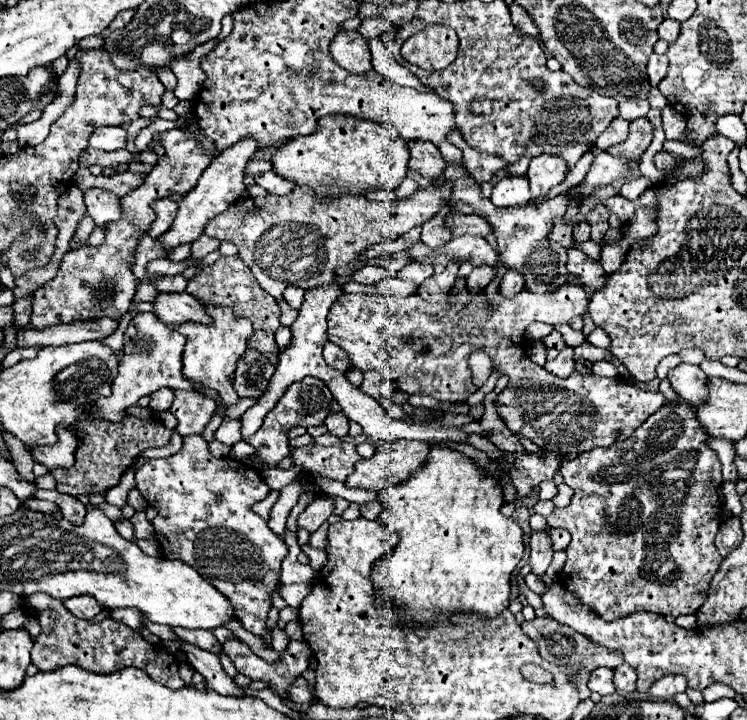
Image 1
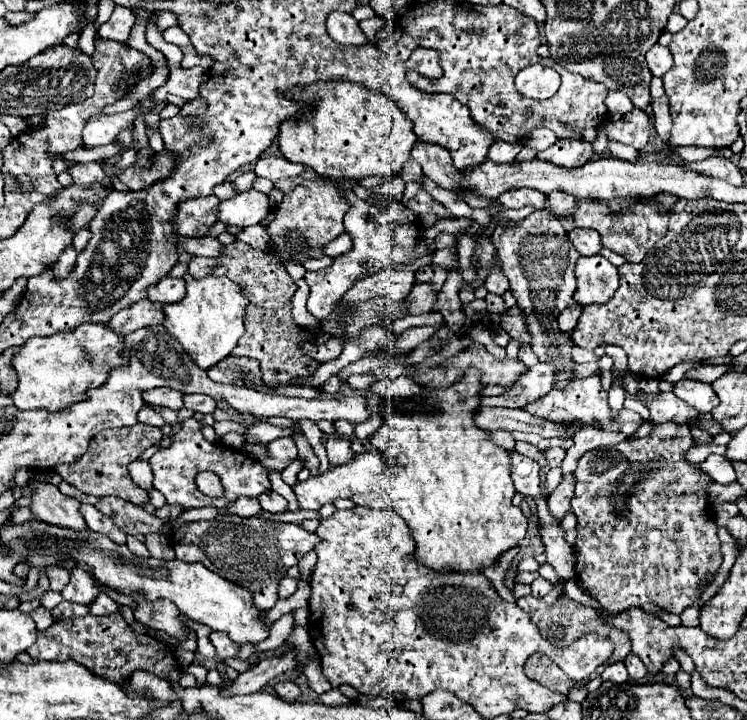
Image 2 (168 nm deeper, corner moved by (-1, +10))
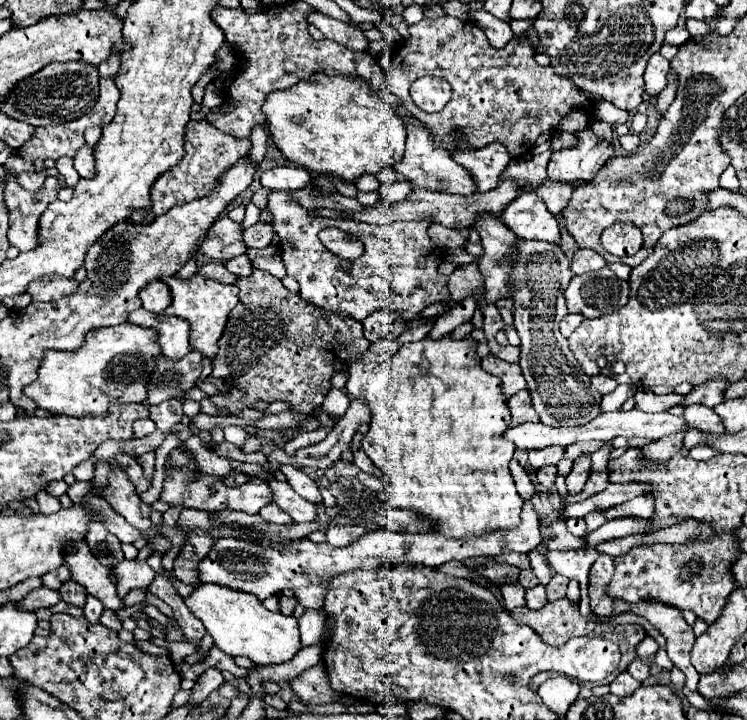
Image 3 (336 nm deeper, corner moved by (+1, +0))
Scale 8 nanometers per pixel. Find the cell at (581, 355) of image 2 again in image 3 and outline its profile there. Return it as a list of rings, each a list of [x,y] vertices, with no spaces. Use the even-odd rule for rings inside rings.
[[[600,371],[597,375],[590,377],[592,385],[597,388],[601,395],[606,395],[615,390],[618,386],[618,382],[610,374],[606,374],[603,371]]]

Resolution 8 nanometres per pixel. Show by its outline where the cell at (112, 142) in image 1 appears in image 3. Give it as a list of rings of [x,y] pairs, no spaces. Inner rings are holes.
[[[85,144],[83,148],[79,148],[79,152],[75,154],[75,170],[81,178],[95,176],[95,146]]]

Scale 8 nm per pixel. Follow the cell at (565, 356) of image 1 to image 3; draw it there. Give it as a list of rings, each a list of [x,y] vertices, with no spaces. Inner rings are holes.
[[[527,388],[513,394],[507,400],[507,406],[509,406],[509,412],[513,416],[511,426],[517,426],[521,422],[539,422],[539,414],[535,412],[535,408],[531,404],[531,394],[527,392]]]

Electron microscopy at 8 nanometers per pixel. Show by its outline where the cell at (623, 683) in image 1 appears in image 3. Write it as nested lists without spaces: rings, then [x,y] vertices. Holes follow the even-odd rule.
[[[633,660],[633,662],[629,664],[627,672],[629,672],[629,674],[635,678],[635,680],[643,682],[643,680],[649,676],[649,666],[647,666],[645,662],[641,662],[641,660]]]

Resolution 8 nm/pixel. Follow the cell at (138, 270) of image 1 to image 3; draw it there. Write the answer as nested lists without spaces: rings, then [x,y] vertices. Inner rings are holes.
[[[245,254],[243,256],[235,256],[235,258],[227,260],[227,262],[223,262],[223,266],[229,272],[237,274],[237,276],[249,276],[251,274],[251,262],[249,262],[249,258]]]

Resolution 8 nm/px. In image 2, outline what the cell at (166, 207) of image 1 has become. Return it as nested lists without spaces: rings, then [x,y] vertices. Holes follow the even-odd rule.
[[[217,196],[181,202],[181,208],[177,208],[177,218],[173,220],[173,226],[177,226],[177,234],[185,238],[207,236],[209,228],[219,220],[217,208],[219,208]]]

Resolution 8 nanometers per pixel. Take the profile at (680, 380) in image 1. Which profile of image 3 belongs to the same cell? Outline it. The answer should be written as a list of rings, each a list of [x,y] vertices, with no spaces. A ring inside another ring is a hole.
[[[703,404],[685,406],[683,418],[687,420],[687,424],[691,424],[691,426],[695,426],[695,428],[699,428],[699,430],[715,432],[715,434],[723,434],[723,432],[725,432],[725,428],[723,428],[719,416],[717,416],[711,408],[707,408],[707,406],[703,406]]]

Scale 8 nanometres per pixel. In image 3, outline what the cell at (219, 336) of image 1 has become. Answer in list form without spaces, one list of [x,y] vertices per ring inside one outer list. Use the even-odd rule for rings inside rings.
[[[201,274],[191,276],[189,280],[179,280],[177,276],[169,276],[167,280],[163,278],[163,282],[169,286],[173,302],[171,306],[165,310],[165,314],[173,314],[179,316],[183,320],[187,320],[191,324],[191,336],[189,336],[189,348],[201,352],[205,358],[215,358],[217,350],[219,350],[219,338],[223,334],[223,328],[227,324],[229,312],[237,306],[239,302],[239,292],[235,284],[219,284],[215,280],[203,278]]]

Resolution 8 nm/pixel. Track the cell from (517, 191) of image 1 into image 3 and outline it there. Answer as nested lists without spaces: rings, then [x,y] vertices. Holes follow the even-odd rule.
[[[529,190],[517,196],[501,214],[503,224],[507,224],[517,238],[523,240],[547,240],[561,244],[559,224],[555,216],[547,210],[543,200]]]

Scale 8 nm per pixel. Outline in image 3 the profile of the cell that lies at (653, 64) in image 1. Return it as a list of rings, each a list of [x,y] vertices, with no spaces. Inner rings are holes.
[[[653,54],[645,68],[645,90],[649,96],[657,96],[665,90],[667,72],[669,72],[669,60],[665,60],[661,54]]]

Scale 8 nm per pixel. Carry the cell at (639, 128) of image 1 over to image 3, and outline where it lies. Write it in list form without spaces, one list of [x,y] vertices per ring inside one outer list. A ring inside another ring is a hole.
[[[627,134],[627,136],[621,136],[619,138],[619,144],[621,144],[621,148],[627,152],[627,154],[631,154],[631,152],[637,152],[639,150],[639,146],[641,146],[641,140],[639,140],[639,136],[637,134]]]

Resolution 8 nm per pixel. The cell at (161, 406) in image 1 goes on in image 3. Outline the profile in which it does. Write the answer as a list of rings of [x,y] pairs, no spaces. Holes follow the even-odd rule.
[[[165,400],[157,406],[149,406],[149,418],[157,424],[163,434],[169,434],[173,426],[177,426],[183,418],[183,404],[181,400]]]

